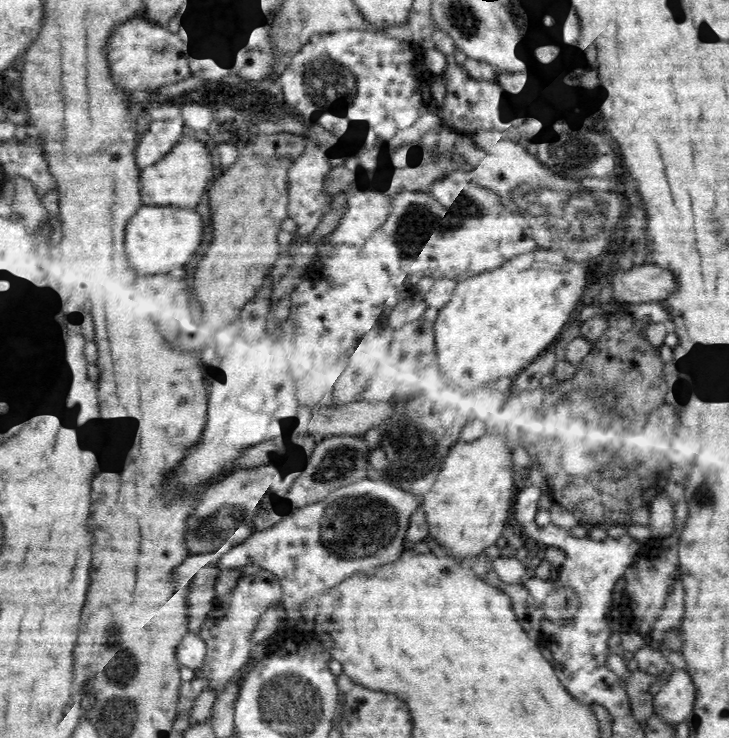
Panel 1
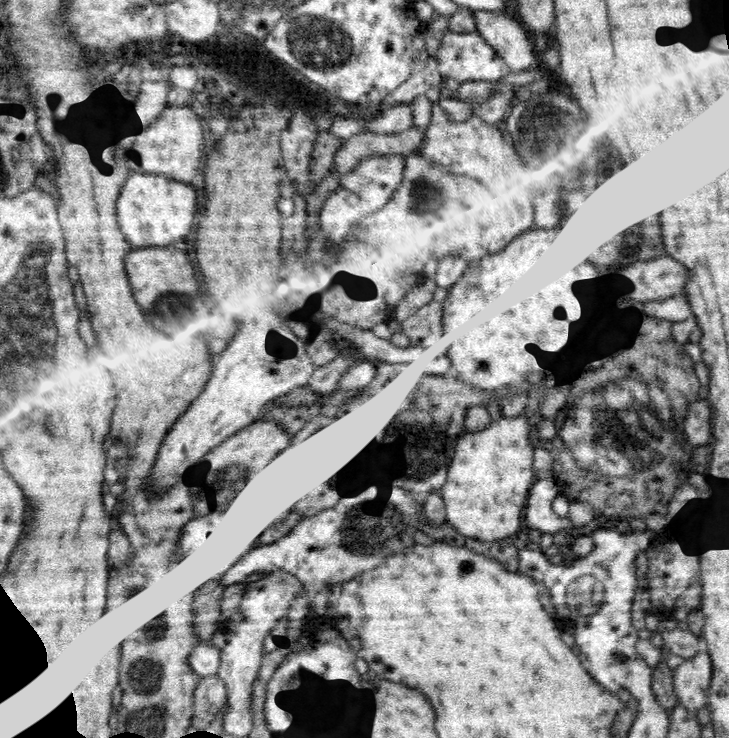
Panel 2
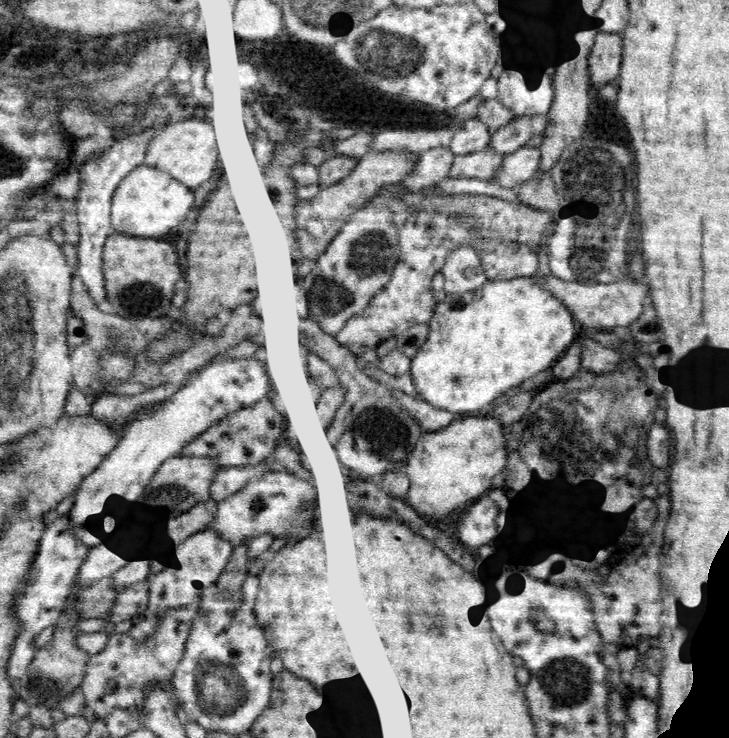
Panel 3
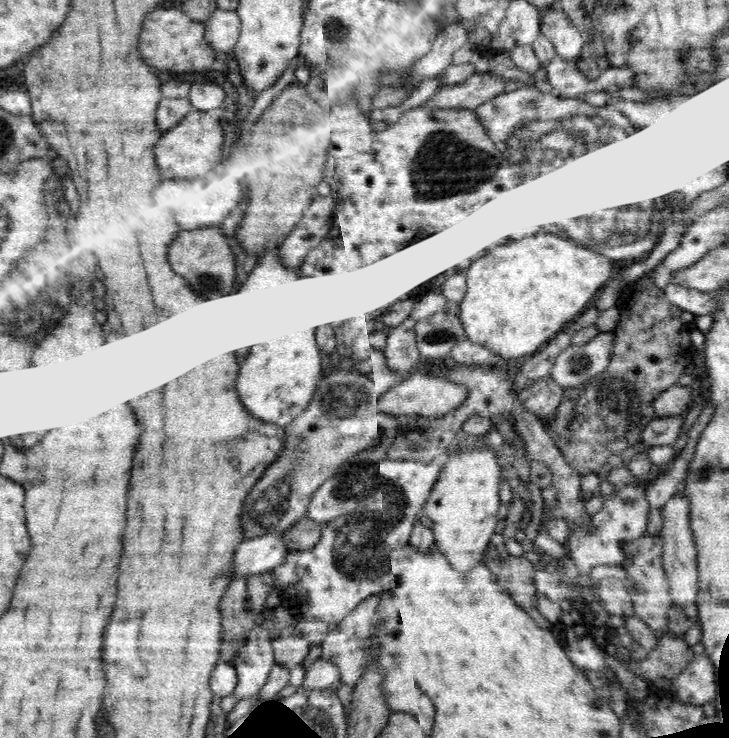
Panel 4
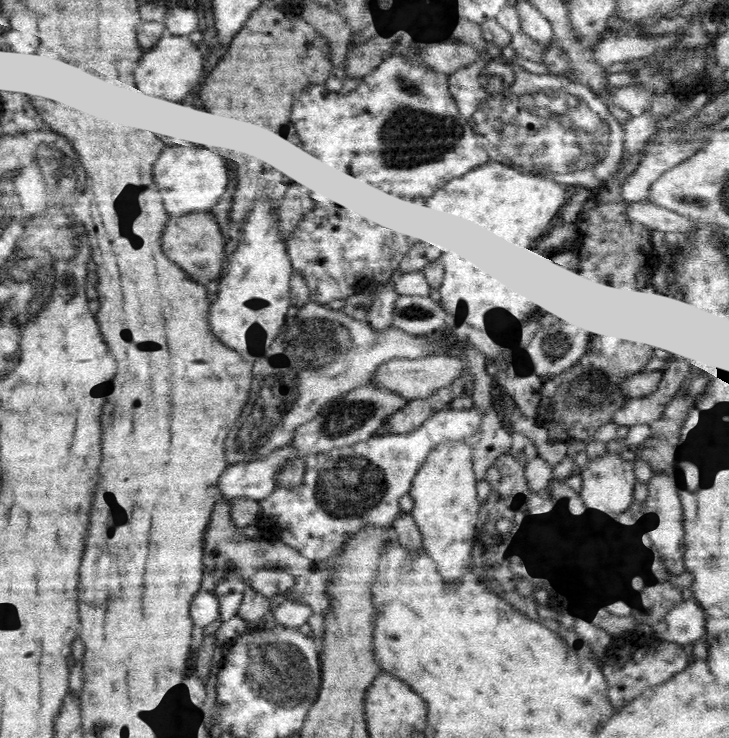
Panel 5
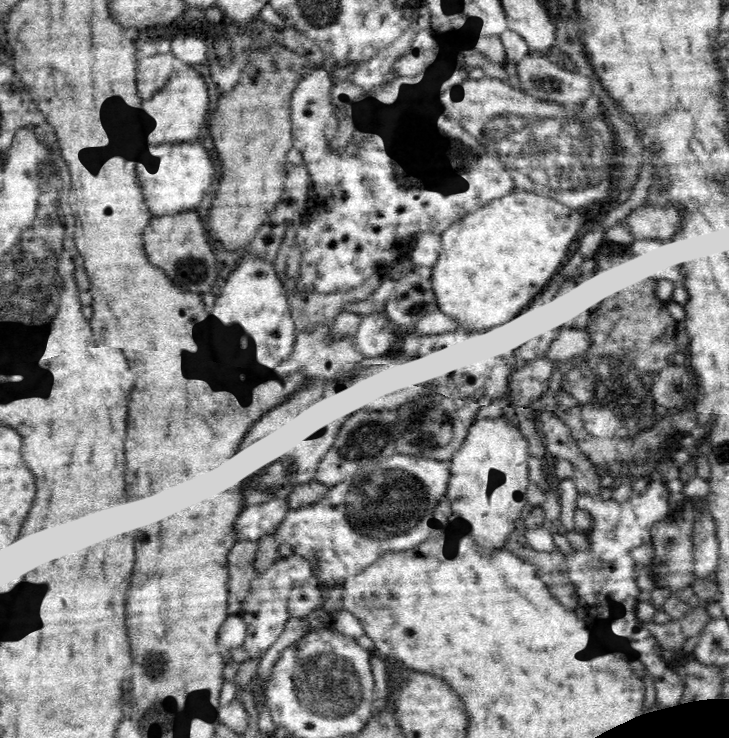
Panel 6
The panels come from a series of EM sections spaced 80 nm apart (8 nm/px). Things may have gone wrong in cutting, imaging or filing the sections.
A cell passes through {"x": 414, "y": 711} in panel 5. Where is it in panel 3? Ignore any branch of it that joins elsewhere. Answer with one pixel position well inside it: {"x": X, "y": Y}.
{"x": 298, "y": 722}

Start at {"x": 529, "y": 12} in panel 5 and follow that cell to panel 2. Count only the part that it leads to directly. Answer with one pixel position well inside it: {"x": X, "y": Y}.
{"x": 507, "y": 36}

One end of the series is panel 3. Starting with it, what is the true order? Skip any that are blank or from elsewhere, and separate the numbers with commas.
3, 2, 1, 6, 4, 5

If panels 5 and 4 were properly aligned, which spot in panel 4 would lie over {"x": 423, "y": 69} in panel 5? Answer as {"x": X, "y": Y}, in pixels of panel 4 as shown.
{"x": 462, "y": 103}

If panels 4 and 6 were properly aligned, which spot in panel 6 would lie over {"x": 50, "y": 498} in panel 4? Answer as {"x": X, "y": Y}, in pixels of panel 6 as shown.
{"x": 50, "y": 444}

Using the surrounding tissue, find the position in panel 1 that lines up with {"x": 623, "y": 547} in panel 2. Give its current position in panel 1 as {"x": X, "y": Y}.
{"x": 602, "y": 558}

